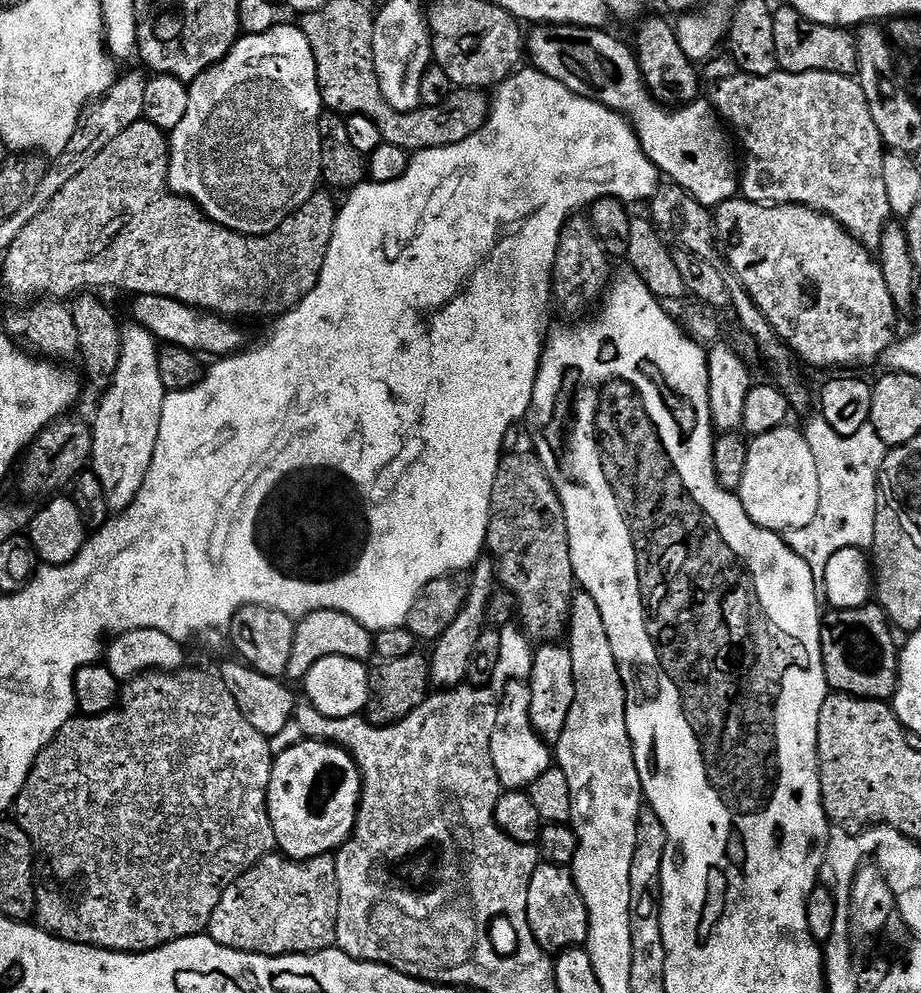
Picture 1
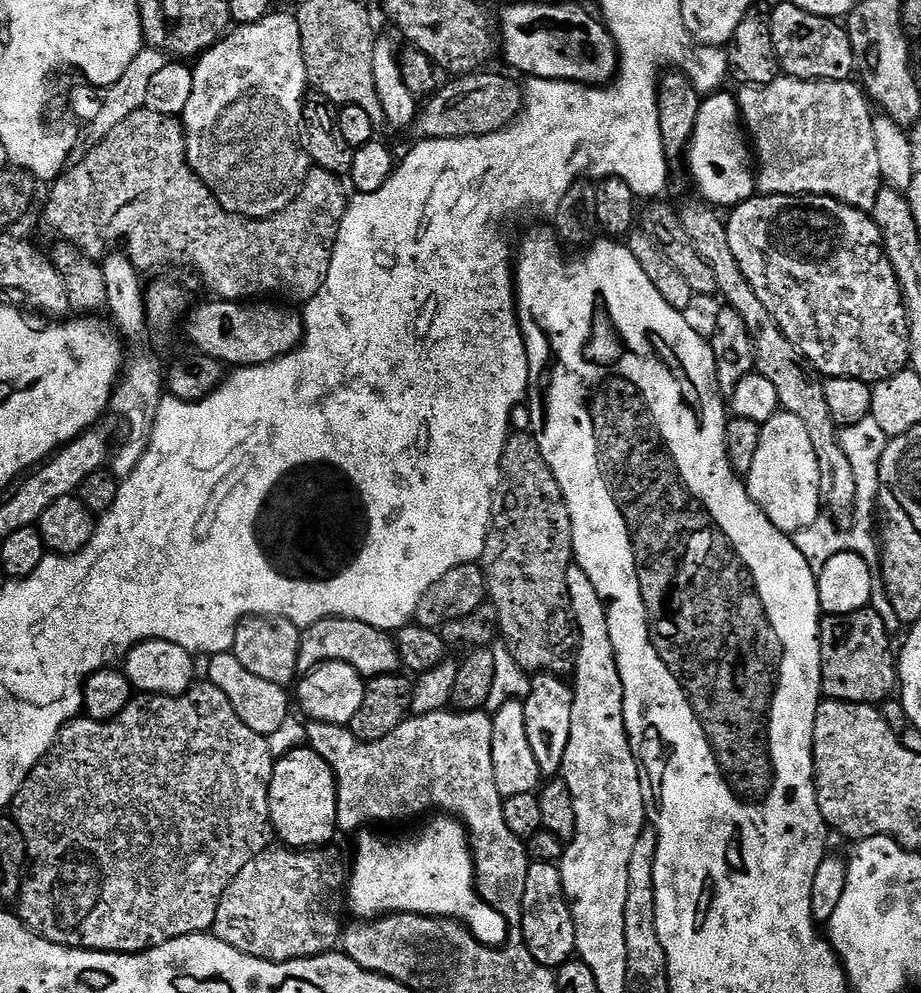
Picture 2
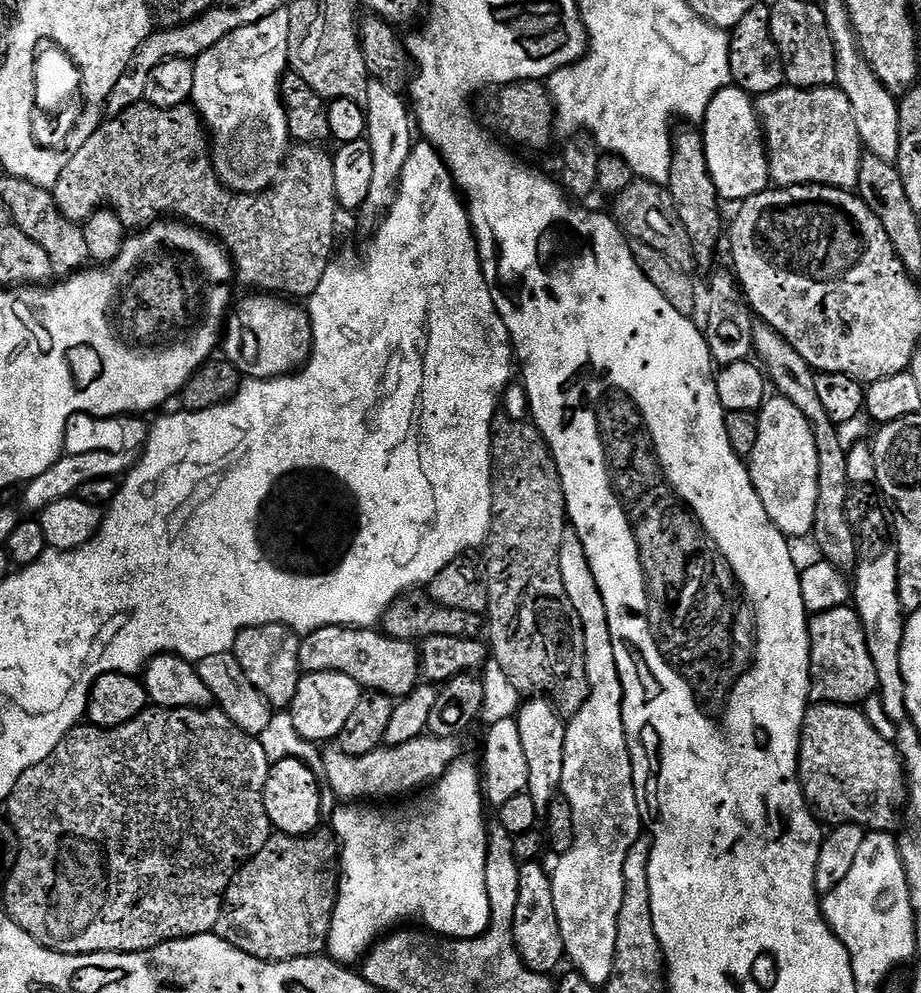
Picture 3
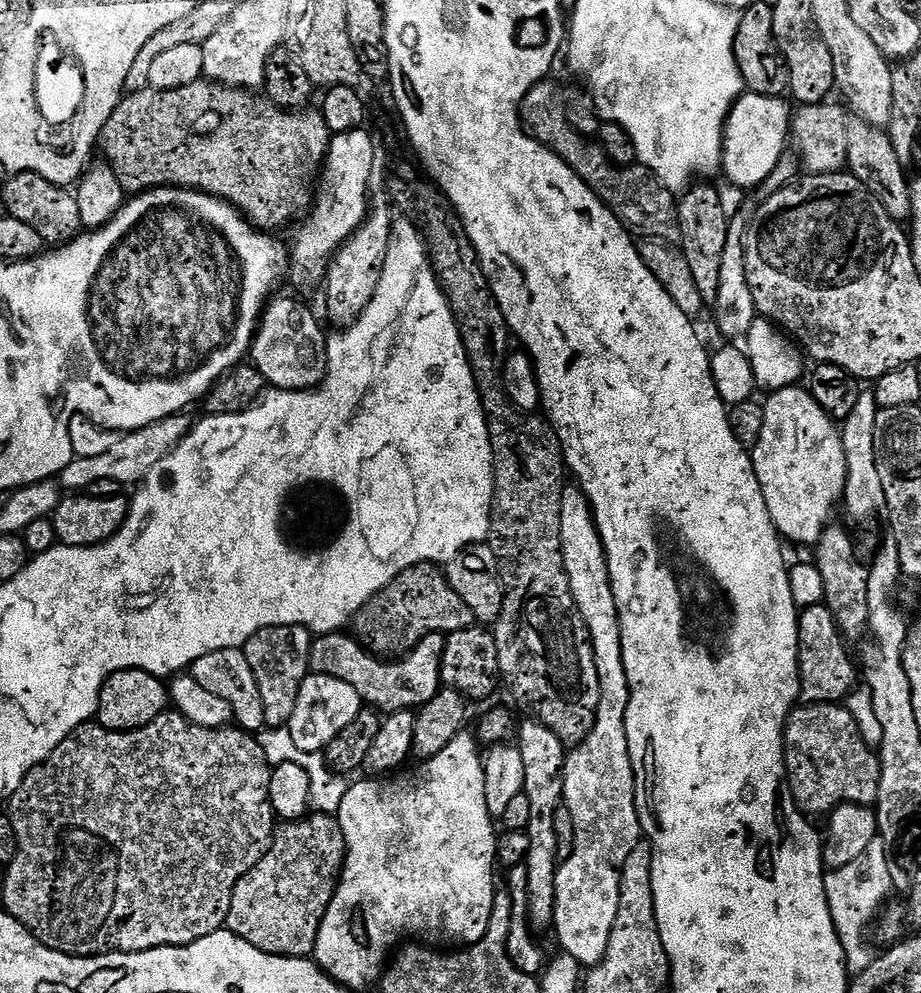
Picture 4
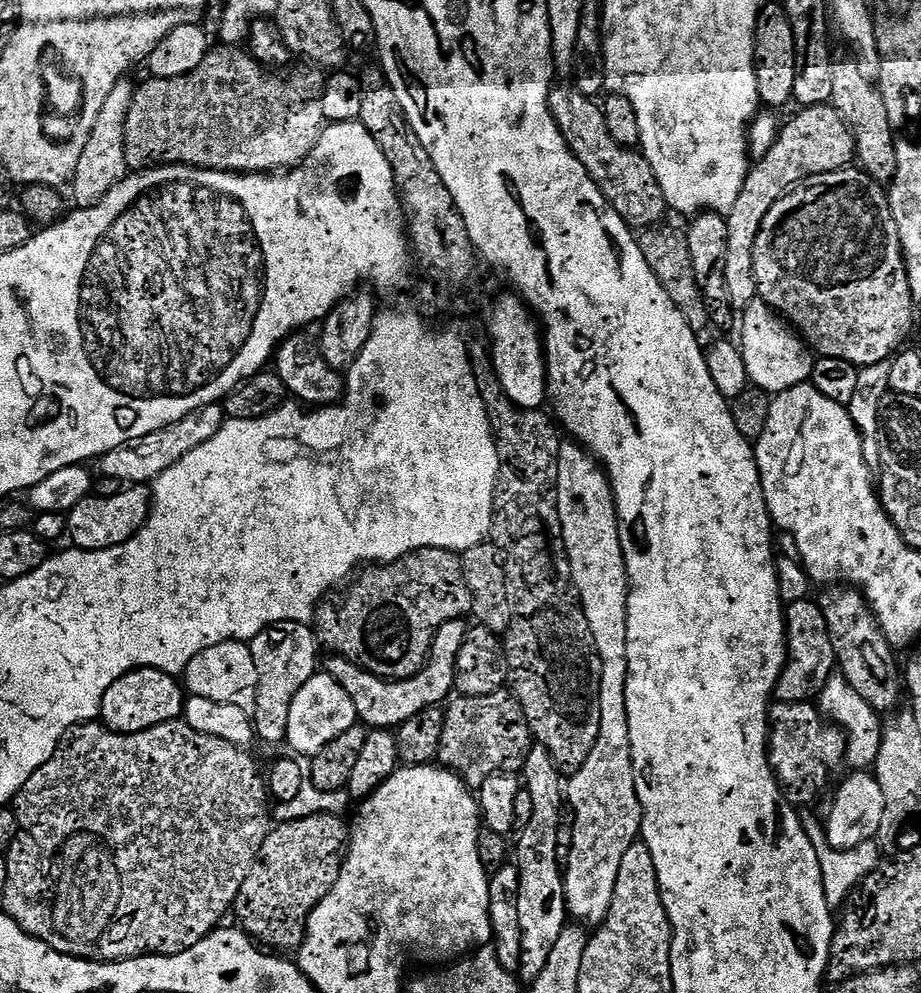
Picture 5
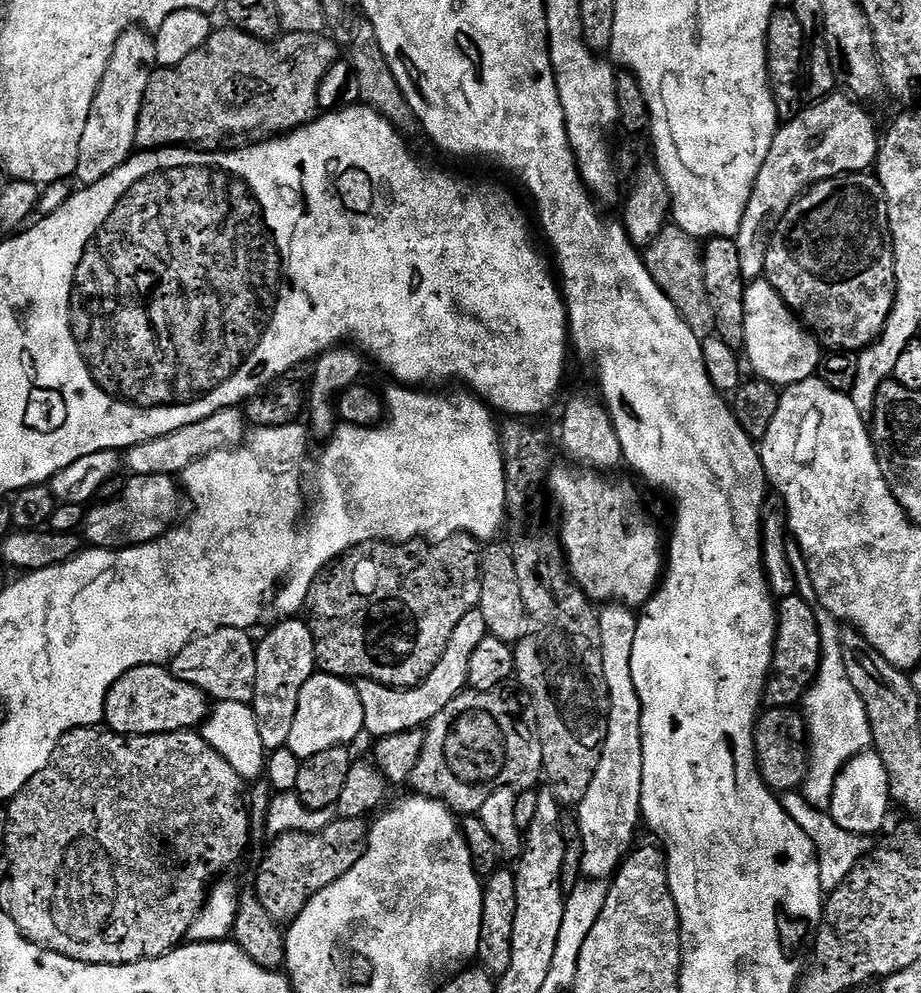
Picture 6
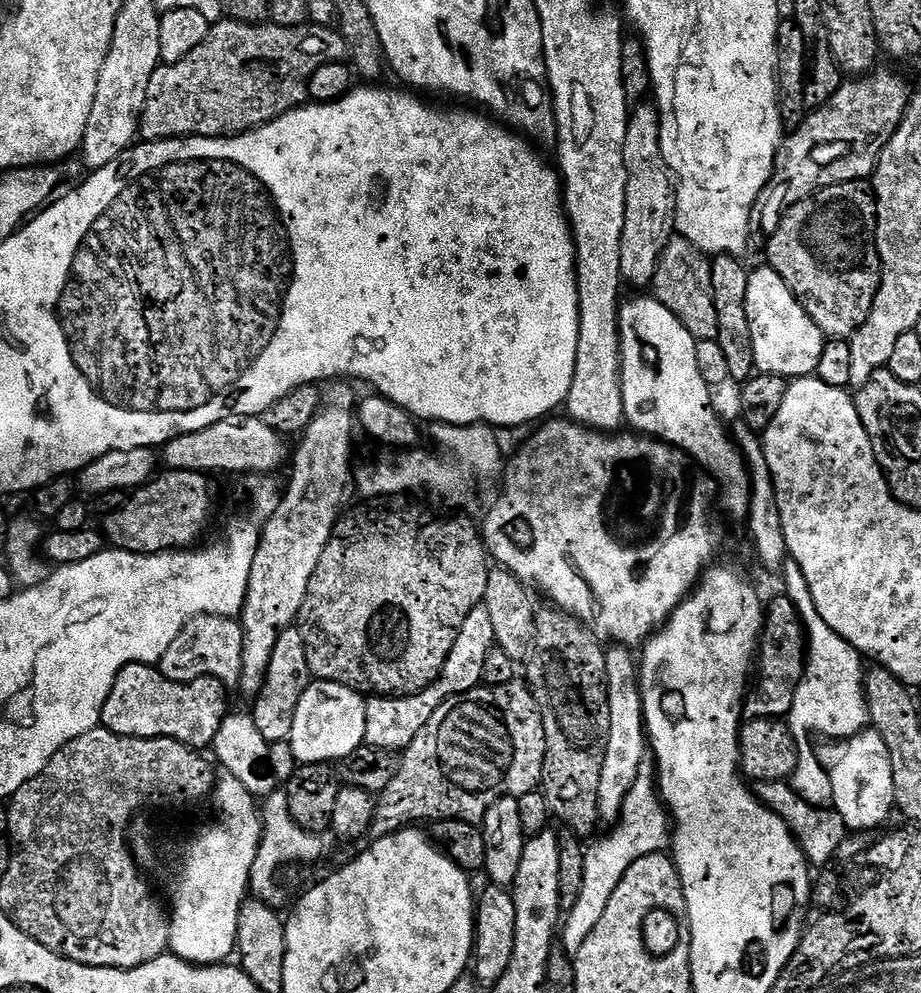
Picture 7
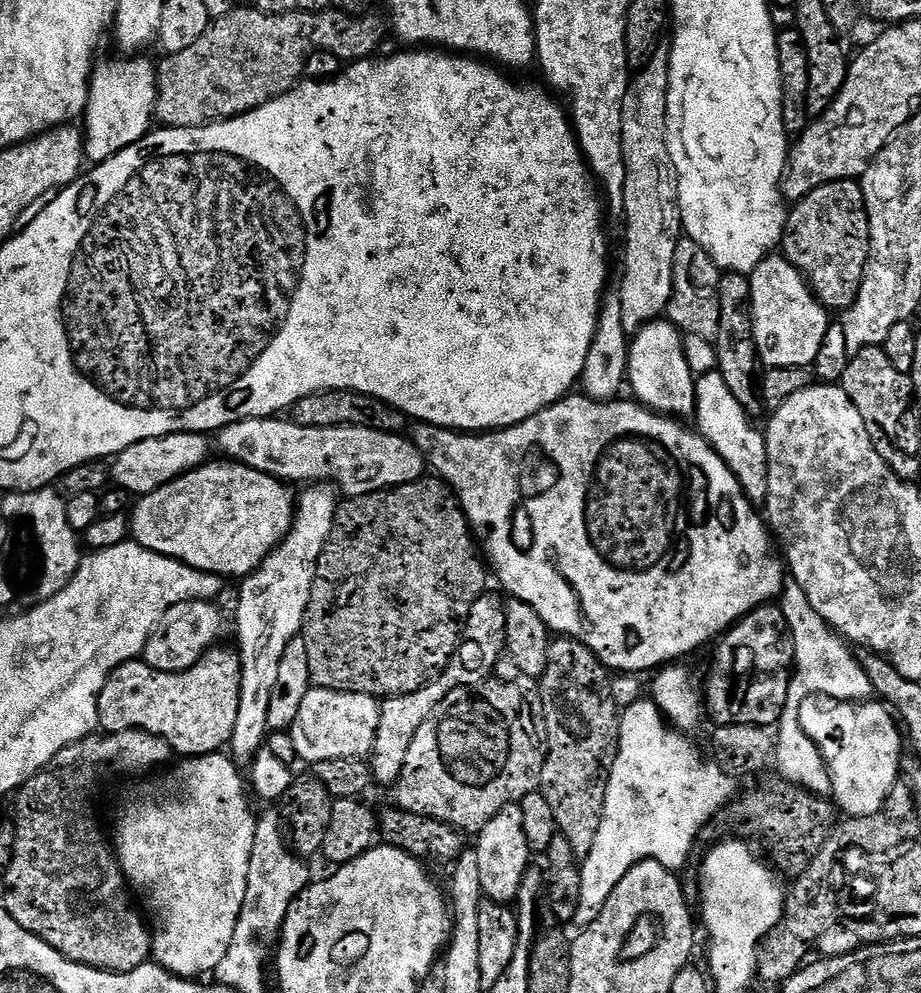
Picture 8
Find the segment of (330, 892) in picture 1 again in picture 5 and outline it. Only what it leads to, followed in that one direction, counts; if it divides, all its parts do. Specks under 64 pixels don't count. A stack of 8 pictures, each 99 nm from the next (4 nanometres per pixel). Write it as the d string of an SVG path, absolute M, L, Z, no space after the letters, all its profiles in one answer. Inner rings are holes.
M316 812L313 816L277 823L269 831L234 905L234 916L240 919L239 927L249 937L284 954L291 948L292 951L299 949L308 934L310 914L318 902L330 894L334 882L338 882L344 857L348 854L350 828L344 822L328 812Z

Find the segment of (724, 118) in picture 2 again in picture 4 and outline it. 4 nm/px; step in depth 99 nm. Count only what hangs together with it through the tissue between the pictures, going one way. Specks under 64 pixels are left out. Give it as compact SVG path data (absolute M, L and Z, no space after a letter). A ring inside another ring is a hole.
M745 91L736 99L736 104L724 123L722 165L723 175L728 175L728 180L734 187L755 190L762 182L766 182L766 178L770 178L770 174L774 174L790 144L793 115L793 105L778 96L763 96Z

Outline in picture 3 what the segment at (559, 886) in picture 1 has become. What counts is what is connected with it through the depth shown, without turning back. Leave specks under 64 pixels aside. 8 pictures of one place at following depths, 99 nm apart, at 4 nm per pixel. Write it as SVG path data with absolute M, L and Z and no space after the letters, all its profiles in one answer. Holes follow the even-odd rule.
M543 863L520 865L518 874L518 906L514 909L514 942L522 962L530 970L538 974L548 976L559 966L565 963L564 943L562 942L562 930L558 922L558 913L554 910L554 890L552 889L552 878L549 869L543 868Z

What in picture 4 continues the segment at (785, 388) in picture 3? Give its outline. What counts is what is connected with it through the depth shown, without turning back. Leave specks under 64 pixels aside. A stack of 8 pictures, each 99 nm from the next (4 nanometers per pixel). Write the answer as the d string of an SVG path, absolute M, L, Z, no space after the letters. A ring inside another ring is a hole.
M829 523L820 536L820 541L814 545L814 563L822 574L824 587L824 604L830 610L838 630L849 642L863 641L869 635L870 622L870 568L860 561L858 545L849 529L843 523Z

